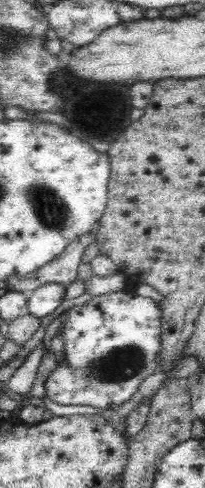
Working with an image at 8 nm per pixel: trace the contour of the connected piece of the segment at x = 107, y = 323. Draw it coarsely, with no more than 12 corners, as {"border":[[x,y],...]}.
{"border":[[130,286],[71,307],[60,405],[122,406],[159,368],[159,303]]}

